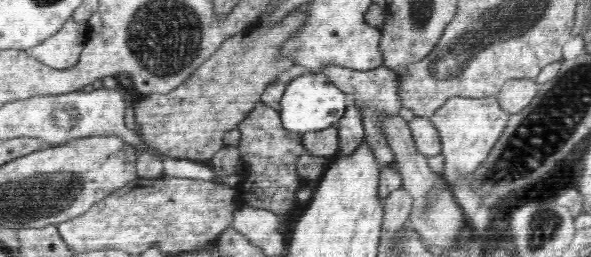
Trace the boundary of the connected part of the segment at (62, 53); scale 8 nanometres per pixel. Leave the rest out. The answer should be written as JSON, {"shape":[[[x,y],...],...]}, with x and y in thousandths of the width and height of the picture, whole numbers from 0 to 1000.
{"shape":[[[120,66],[98,128],[42,198],[51,222],[90,268],[120,268],[137,230],[154,136],[151,89],[132,89]]]}

